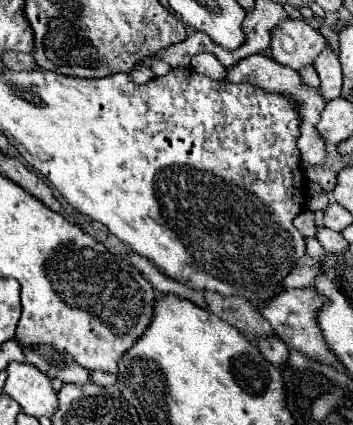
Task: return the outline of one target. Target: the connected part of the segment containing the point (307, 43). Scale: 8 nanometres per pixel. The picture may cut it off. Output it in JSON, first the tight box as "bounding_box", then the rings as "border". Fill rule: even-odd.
{"bounding_box":[271,20,327,72],"border":[[[285,20],[271,36],[273,60],[297,72],[313,66],[325,48],[327,40],[323,34],[311,28],[305,20]]]}

